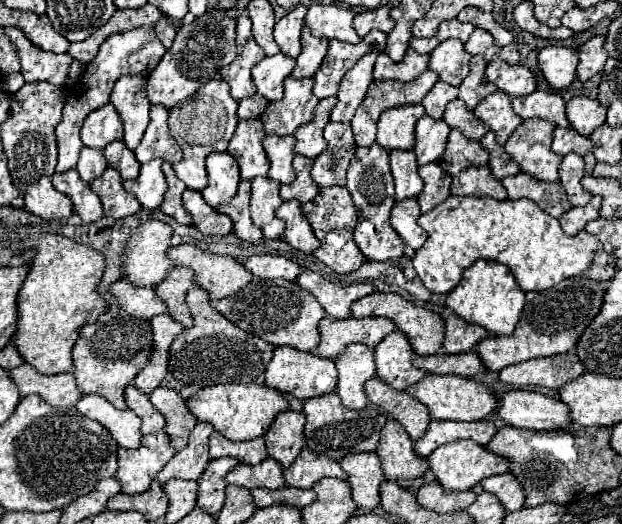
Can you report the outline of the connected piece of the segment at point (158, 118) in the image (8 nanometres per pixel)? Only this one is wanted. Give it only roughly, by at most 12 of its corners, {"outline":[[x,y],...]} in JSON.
{"outline":[[151,106],[149,126],[135,156],[141,164],[153,158],[175,164],[179,144],[169,132],[169,110]]}

